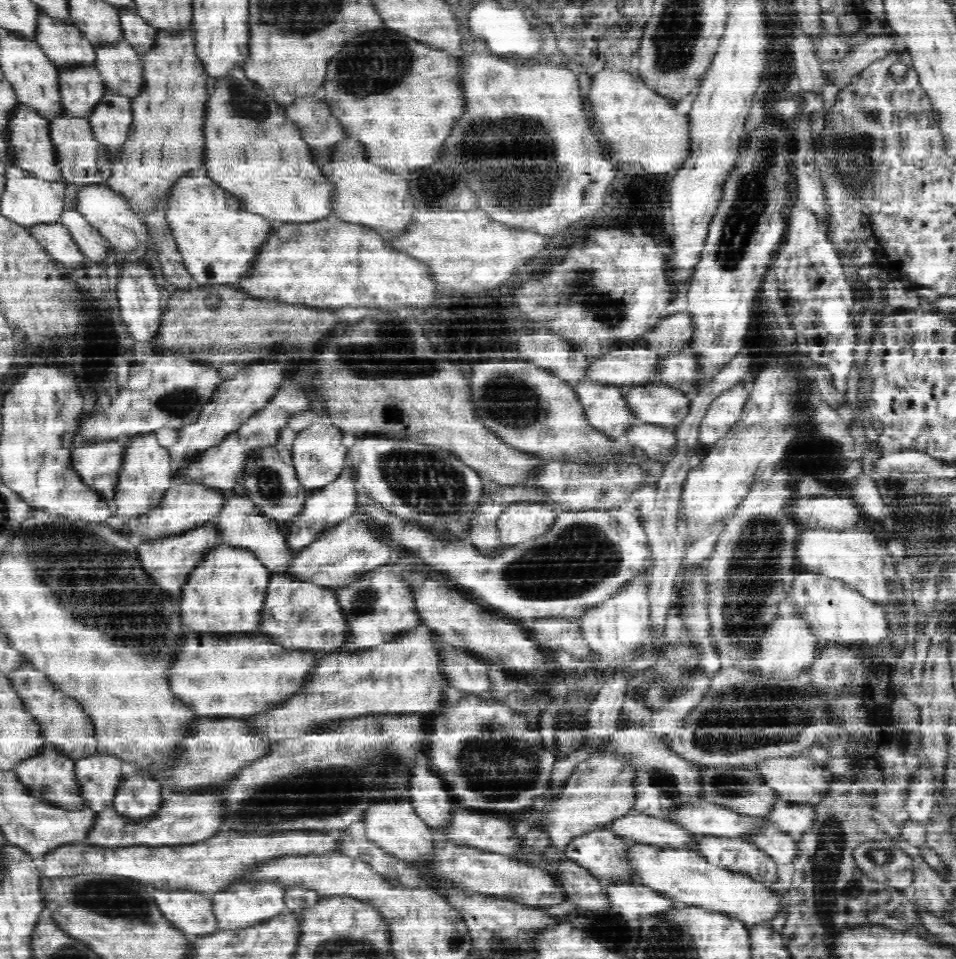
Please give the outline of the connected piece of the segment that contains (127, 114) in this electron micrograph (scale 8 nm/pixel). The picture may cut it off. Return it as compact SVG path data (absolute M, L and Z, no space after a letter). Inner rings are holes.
M111 91L88 118L96 140L104 143L108 150L115 151L123 145L134 119L132 99L116 95Z

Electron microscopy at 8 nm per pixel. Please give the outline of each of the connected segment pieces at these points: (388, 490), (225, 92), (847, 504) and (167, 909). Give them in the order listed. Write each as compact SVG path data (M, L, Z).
M378 434L366 439L357 439L355 448L348 455L348 463L358 465L358 481L360 490L368 494L369 501L385 510L389 516L408 520L422 528L428 536L437 542L454 544L462 542L470 544L472 520L482 504L486 484L476 469L468 466L458 455L450 450L422 444L416 439L390 439Z
M226 78L226 80L218 80L213 82L212 88L210 89L209 99L207 100L207 122L204 135L206 135L206 154L204 156L204 168L206 168L208 175L220 185L222 188L228 189L236 198L240 201L240 207L248 212L256 213L265 216L269 221L273 221L277 224L282 223L298 223L306 224L312 223L324 218L333 216L334 210L336 210L336 200L340 196L340 191L336 187L336 183L330 180L322 168L314 162L314 154L310 150L310 146L306 144L306 139L302 136L300 127L294 121L292 121L287 115L284 109L285 106L279 105L274 102L264 91L262 91L256 83L250 82L249 80L238 80L235 78Z
M812 496L799 498L792 506L798 526L816 528L854 528L866 514L852 496Z
M155 887L154 899L168 919L192 937L219 929L212 895L185 888Z

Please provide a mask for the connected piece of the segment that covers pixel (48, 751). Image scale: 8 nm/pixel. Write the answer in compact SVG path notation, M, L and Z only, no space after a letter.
M47 743L40 755L24 760L15 770L33 796L60 808L80 810L87 807L87 798L83 796L83 786L76 778L76 762L76 758L66 756L55 744Z

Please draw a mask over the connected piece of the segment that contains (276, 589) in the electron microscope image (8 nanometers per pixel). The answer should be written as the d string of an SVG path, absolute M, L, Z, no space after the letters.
M274 574L270 580L262 628L260 632L274 636L278 643L335 652L342 649L352 638L352 625L348 613L338 600L338 590L296 577L292 574Z

